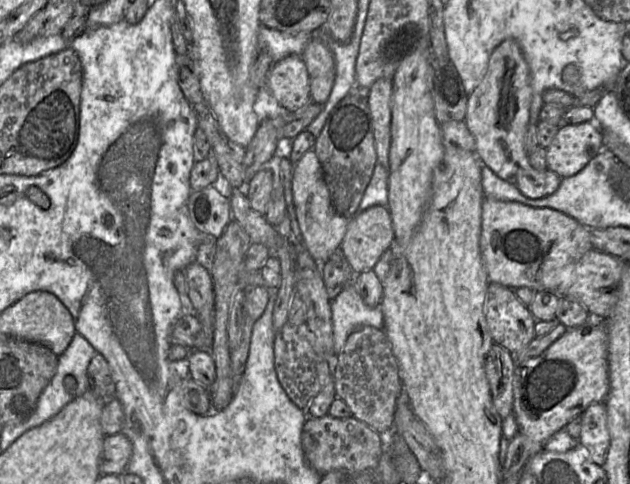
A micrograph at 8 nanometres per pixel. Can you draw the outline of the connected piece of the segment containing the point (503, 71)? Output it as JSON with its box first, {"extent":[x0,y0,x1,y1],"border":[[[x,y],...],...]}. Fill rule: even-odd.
{"extent":[465,39,562,199],"border":[[[505,39],[491,53],[487,71],[481,83],[468,96],[465,123],[476,141],[475,154],[501,179],[514,185],[525,196],[539,199],[553,194],[560,186],[562,178],[549,170],[536,170],[529,163],[525,149],[526,130],[529,125],[529,109],[532,98],[529,66],[519,44],[514,39]]]}

